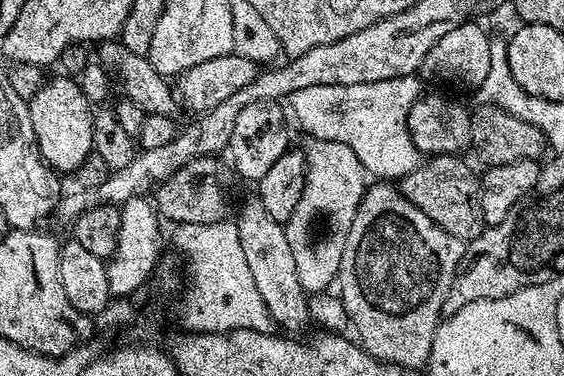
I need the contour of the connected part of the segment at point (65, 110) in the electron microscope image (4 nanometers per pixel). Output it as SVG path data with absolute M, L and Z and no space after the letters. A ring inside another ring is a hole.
M70 76L62 78L52 77L36 92L28 102L32 116L32 128L38 141L38 150L42 158L51 164L57 171L74 172L84 164L91 151L94 150L92 128L94 127L95 111L78 87L77 81Z

